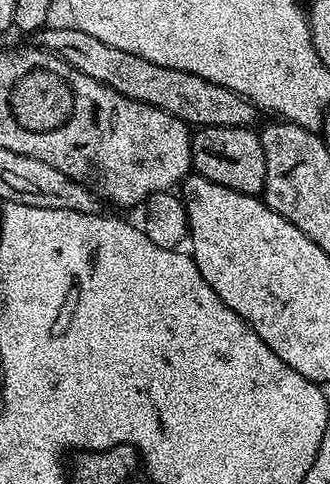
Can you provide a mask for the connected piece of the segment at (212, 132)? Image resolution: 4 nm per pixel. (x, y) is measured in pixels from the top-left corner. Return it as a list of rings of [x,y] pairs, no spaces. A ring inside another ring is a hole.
[[[205,125],[192,133],[192,169],[207,181],[218,183],[230,191],[263,194],[266,183],[266,155],[262,151],[260,134],[252,127],[214,127]]]

